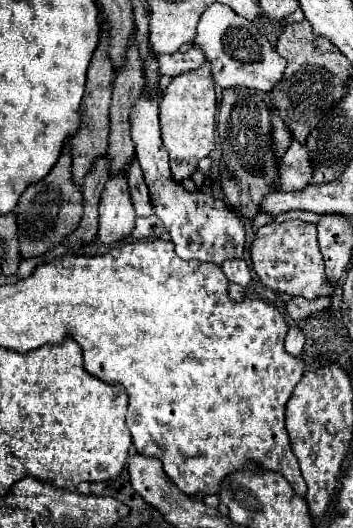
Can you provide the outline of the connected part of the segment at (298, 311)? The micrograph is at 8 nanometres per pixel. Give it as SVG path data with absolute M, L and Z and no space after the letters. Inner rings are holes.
M293 297L291 301L287 301L285 311L291 319L305 319L315 311L325 309L329 303L331 303L329 297L319 297L315 301L309 301L309 299L303 299L303 297Z

